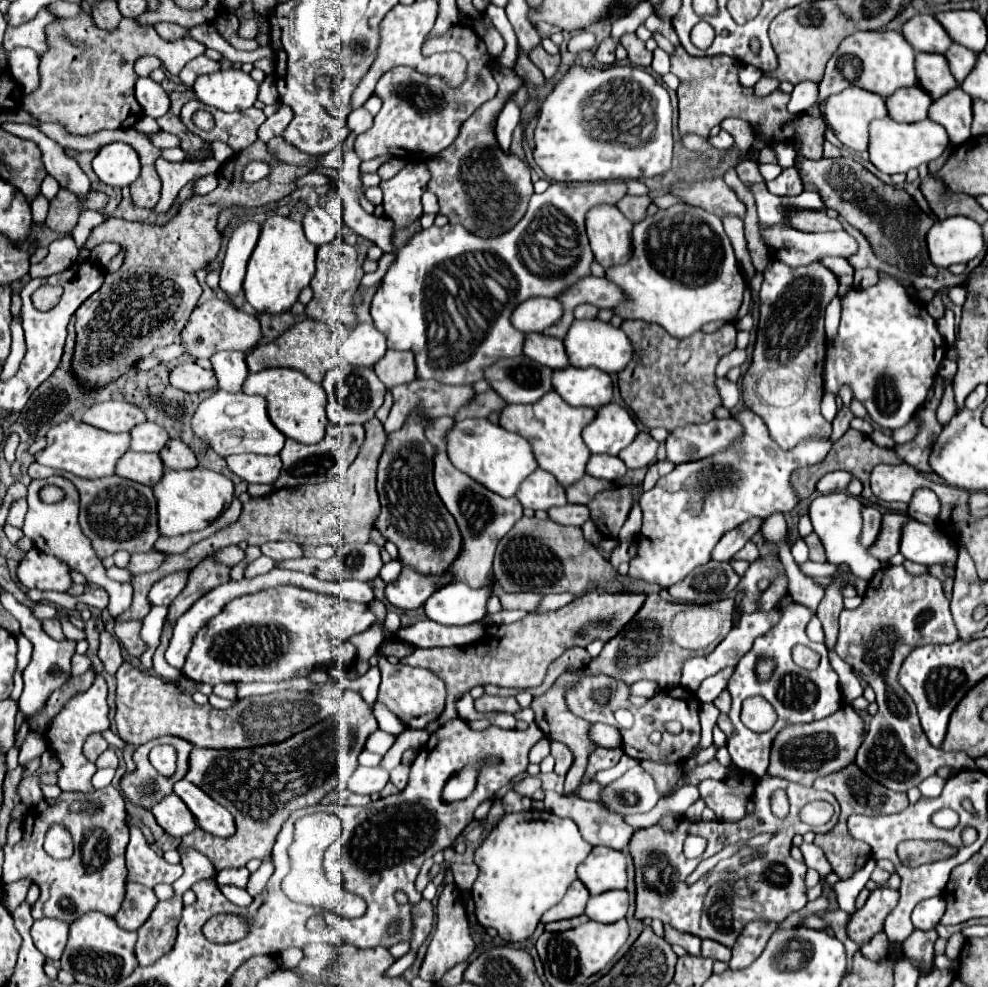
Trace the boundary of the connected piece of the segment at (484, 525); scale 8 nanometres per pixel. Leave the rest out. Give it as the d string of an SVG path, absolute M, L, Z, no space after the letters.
M439 417L439 419L433 419L427 429L429 441L433 445L437 445L437 449L439 449L435 455L435 487L437 487L441 501L445 503L447 511L455 517L457 527L461 531L461 539L463 539L463 549L457 555L457 561L451 563L451 567L449 567L449 573L451 573L449 583L461 581L461 583L471 585L471 589L485 589L485 587L493 585L491 577L493 577L495 547L497 547L499 539L503 539L503 535L507 535L507 531L511 531L513 523L517 523L523 517L523 507L517 497L505 499L505 497L485 489L483 485L473 481L469 475L457 471L451 465L451 461L447 459L447 453L445 453L445 433L449 427L453 427L453 419Z

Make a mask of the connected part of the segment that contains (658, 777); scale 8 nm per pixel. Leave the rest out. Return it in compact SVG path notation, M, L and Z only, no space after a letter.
M641 761L641 767L647 769L653 775L655 787L657 787L661 797L675 789L675 785L679 781L679 773L683 773L679 769L679 765L661 765L661 763L655 763L655 761Z

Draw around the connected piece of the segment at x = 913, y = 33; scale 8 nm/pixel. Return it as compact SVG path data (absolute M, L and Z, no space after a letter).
M933 15L911 17L903 25L901 33L915 51L925 53L945 53L953 43L943 25L939 25L939 21Z

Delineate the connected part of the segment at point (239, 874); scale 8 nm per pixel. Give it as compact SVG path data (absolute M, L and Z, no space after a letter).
M243 867L243 869L223 869L217 873L217 885L223 887L223 885L235 885L239 889L245 889L247 887L247 879L249 879L249 871Z

